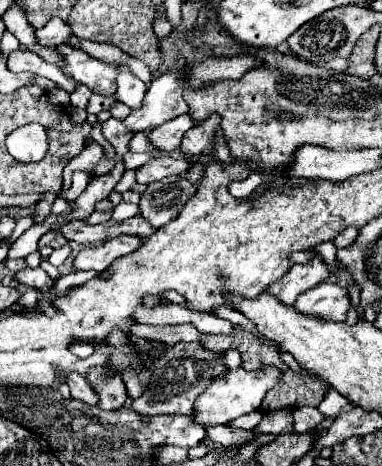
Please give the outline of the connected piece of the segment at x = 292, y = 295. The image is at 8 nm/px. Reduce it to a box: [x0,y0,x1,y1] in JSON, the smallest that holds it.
[266,255,330,305]

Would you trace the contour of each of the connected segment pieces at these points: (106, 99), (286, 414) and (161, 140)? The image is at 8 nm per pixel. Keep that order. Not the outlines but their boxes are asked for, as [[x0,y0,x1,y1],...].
[[88,93,118,115],[252,409,292,439],[148,113,194,151]]

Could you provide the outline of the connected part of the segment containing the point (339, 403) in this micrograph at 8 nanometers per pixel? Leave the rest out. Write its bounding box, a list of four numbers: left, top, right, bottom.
[318,387,348,417]

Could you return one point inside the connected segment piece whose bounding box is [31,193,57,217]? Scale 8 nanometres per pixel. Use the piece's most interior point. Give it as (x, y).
(43, 208)

